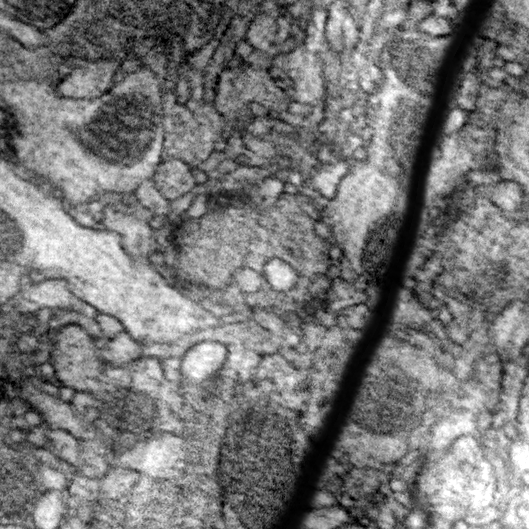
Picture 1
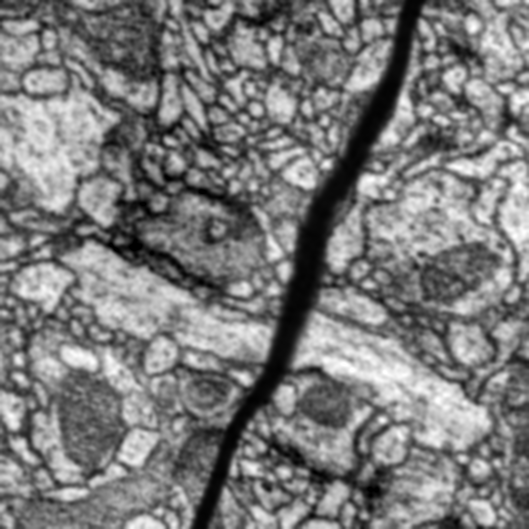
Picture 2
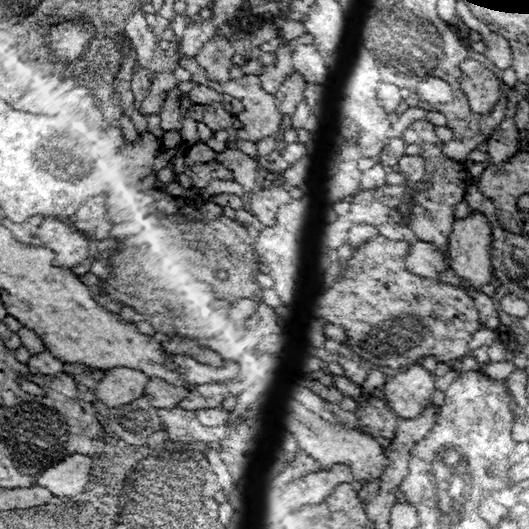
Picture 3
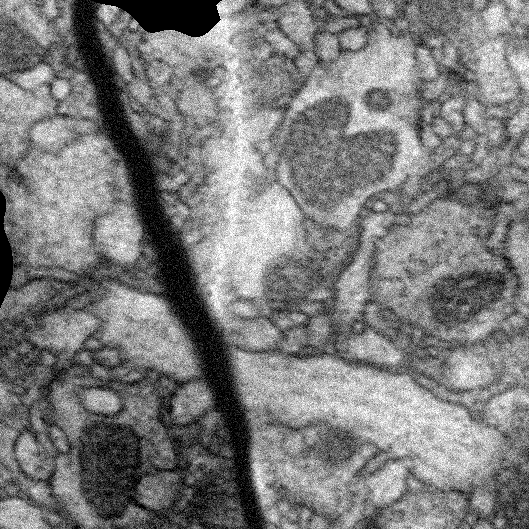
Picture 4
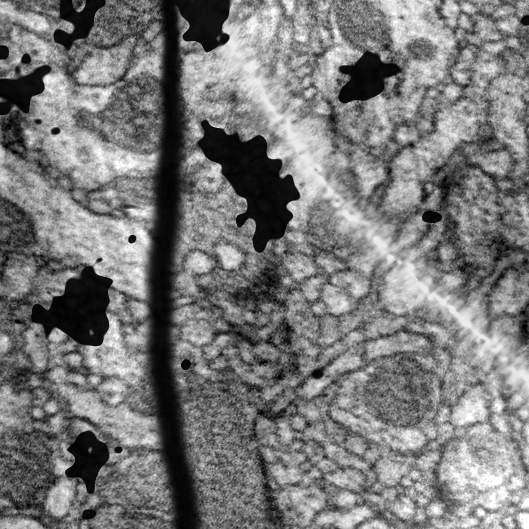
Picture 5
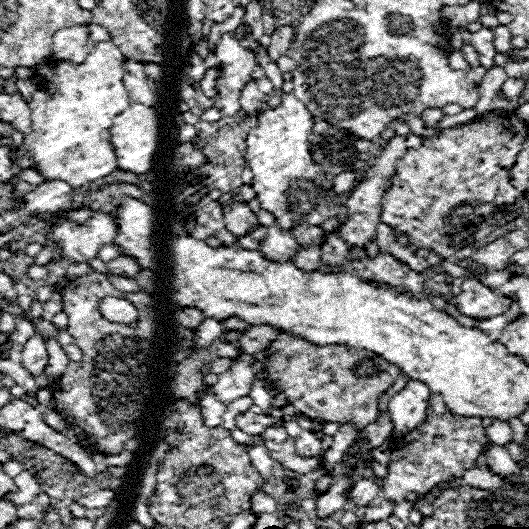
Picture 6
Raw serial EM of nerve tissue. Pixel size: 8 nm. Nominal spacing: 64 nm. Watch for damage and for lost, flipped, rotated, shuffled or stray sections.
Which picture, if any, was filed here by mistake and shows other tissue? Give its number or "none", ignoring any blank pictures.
none

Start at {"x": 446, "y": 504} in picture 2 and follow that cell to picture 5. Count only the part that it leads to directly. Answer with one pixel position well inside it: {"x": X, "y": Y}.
{"x": 477, "y": 460}

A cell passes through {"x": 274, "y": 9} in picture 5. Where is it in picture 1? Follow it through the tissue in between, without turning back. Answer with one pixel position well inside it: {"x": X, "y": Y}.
{"x": 302, "y": 66}

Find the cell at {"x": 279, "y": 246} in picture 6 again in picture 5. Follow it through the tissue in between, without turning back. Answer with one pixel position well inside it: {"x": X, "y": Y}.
{"x": 340, "y": 303}

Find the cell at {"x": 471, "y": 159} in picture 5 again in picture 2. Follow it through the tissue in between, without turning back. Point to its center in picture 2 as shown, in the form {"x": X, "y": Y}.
{"x": 483, "y": 208}

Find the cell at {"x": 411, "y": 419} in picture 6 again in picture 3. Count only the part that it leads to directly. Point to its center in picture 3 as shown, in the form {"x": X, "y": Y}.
{"x": 317, "y": 486}

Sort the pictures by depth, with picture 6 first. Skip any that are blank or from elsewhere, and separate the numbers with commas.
6, 4, 2, 3, 1, 5

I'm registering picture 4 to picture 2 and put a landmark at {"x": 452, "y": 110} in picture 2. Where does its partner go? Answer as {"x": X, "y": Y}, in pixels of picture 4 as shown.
{"x": 454, "y": 138}

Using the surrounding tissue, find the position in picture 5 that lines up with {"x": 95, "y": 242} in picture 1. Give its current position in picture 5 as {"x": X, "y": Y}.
{"x": 115, "y": 228}

